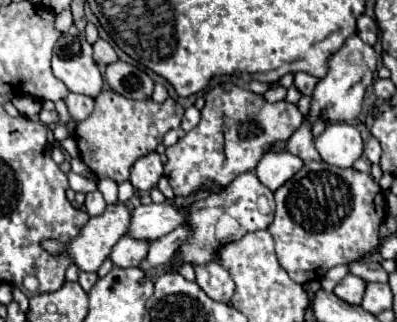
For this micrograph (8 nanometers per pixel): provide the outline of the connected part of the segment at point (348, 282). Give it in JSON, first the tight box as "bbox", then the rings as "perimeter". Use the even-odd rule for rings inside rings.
{"bbox":[333,274,367,304],"perimeter":[[[347,274],[347,276],[335,286],[333,292],[335,292],[341,300],[345,300],[345,302],[349,302],[349,304],[361,304],[363,294],[365,294],[365,286],[367,286],[367,282],[365,282],[363,278],[359,278],[359,276],[355,276],[355,274]]]}

